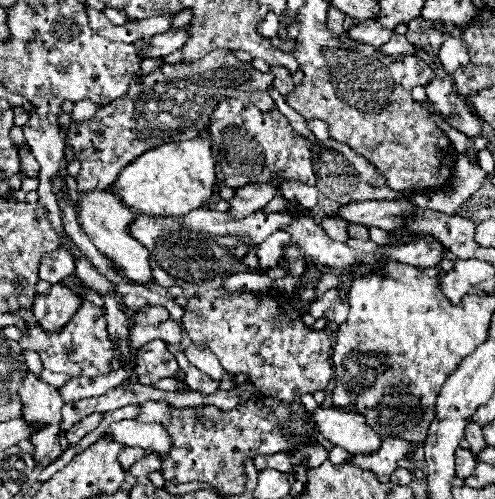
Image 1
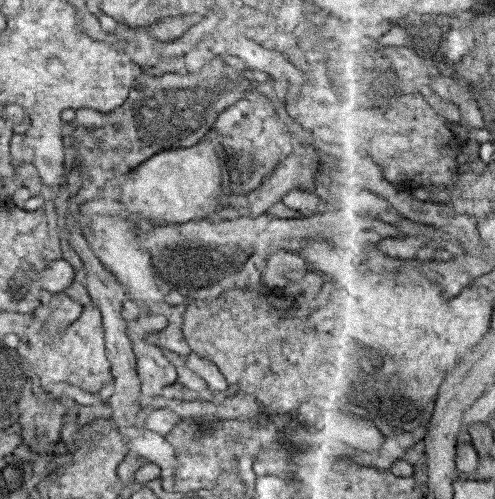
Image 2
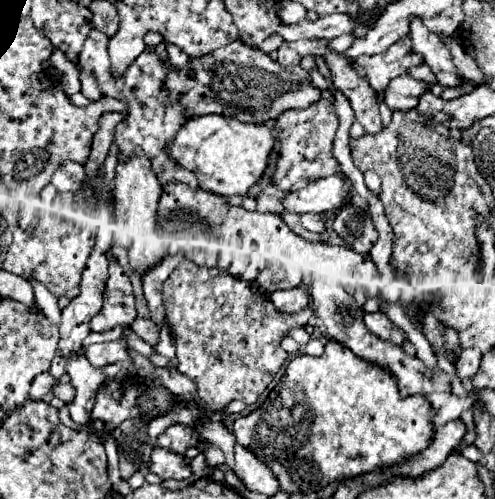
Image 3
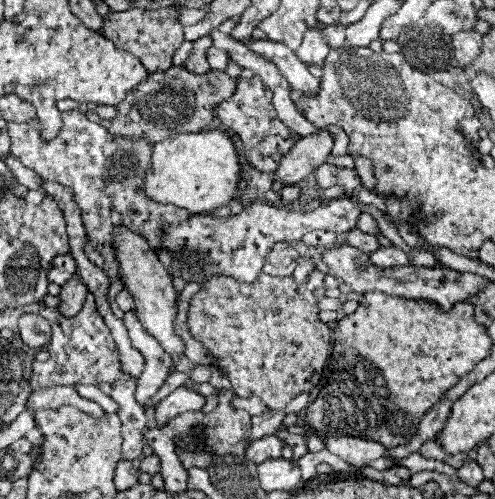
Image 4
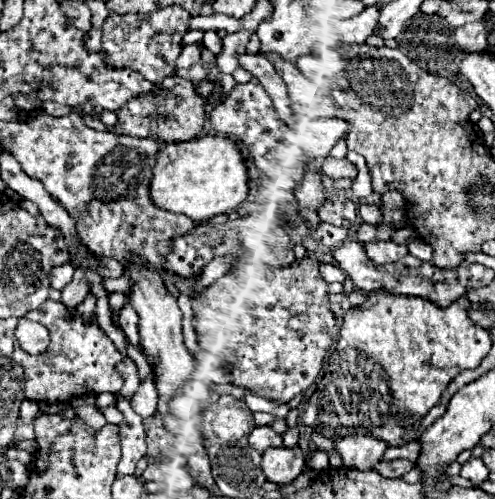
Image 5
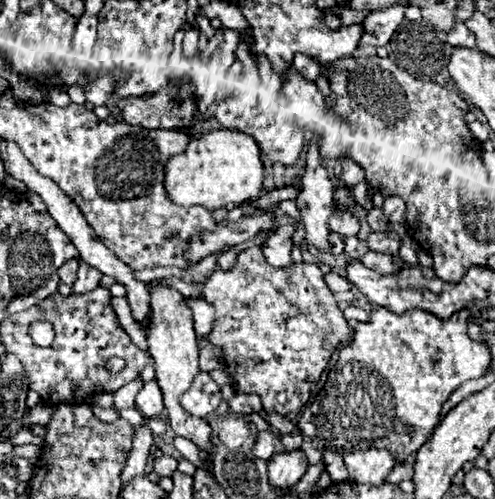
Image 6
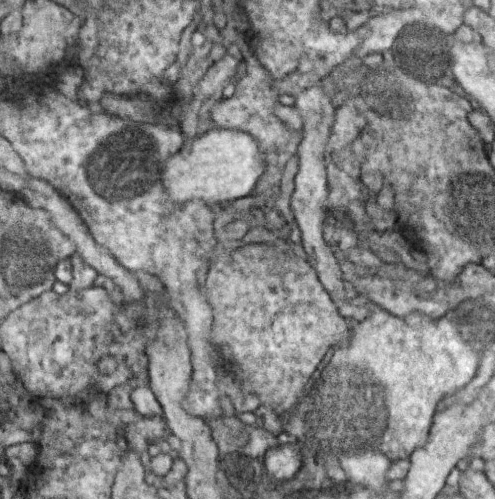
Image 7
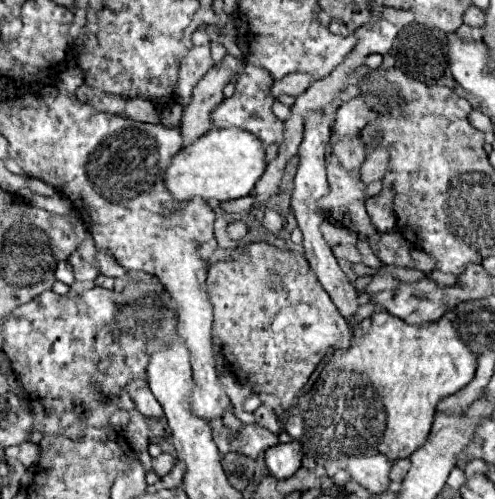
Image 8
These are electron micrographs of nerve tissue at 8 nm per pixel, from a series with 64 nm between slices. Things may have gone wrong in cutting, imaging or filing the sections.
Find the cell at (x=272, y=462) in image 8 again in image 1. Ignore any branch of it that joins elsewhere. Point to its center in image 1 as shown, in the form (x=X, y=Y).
(x=272, y=486)

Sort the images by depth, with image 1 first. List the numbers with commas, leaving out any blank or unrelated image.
1, 2, 3, 4, 5, 6, 7, 8

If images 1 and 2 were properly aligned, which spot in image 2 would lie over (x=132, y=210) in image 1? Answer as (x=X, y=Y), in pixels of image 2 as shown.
(x=131, y=218)

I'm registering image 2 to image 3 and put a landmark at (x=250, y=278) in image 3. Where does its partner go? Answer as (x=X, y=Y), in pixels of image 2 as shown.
(x=257, y=284)

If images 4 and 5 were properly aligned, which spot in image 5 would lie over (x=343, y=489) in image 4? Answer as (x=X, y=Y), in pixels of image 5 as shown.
(x=345, y=482)

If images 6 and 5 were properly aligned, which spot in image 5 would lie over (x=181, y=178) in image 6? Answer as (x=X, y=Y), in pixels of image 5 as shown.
(x=173, y=183)

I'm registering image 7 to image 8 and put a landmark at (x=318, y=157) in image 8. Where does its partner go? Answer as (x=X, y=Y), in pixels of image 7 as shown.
(x=318, y=157)

